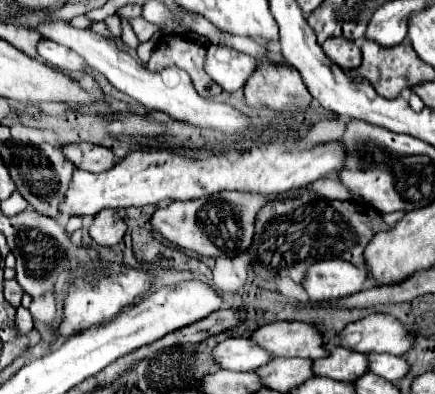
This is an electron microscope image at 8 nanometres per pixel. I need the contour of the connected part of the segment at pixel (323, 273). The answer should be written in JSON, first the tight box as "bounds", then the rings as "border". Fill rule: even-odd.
{"bounds":[303,259,369,301],"border":[[[329,259],[309,267],[303,287],[309,293],[309,301],[335,301],[351,293],[359,293],[369,279],[367,267],[355,267],[343,259]]]}

